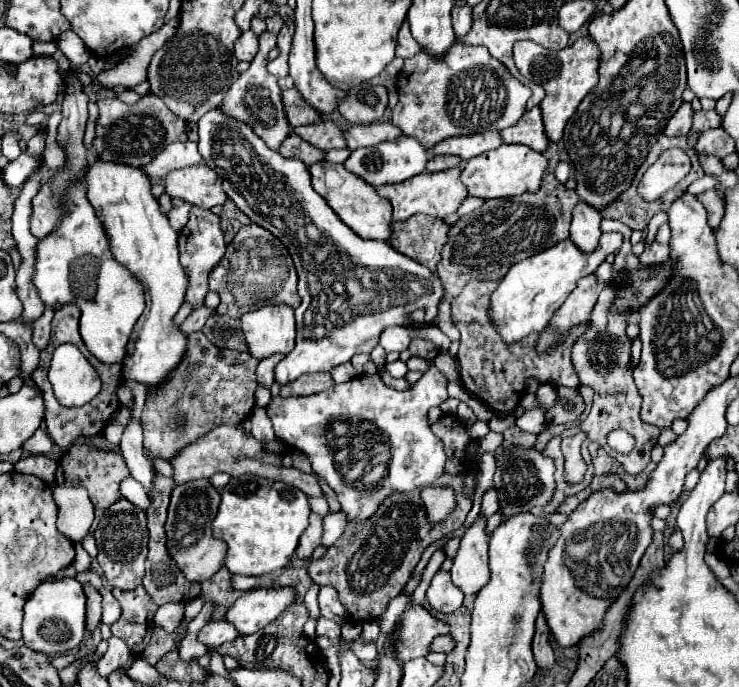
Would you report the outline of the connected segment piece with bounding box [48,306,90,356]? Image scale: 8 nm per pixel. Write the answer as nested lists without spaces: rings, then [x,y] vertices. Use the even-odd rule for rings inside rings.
[[[62,306],[60,310],[56,310],[54,320],[52,320],[52,336],[50,336],[50,344],[48,348],[56,348],[60,344],[76,344],[84,356],[90,356],[90,352],[86,350],[80,334],[78,334],[78,318],[80,318],[80,310],[76,306]]]

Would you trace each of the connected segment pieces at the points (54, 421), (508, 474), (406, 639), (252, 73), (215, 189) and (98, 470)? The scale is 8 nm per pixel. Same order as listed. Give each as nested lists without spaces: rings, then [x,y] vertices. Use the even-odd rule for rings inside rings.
[[[48,348],[40,352],[40,364],[38,364],[36,372],[32,374],[32,380],[38,384],[38,388],[40,388],[42,394],[44,394],[44,404],[46,404],[44,422],[46,422],[48,434],[50,434],[50,438],[54,440],[54,444],[56,444],[58,448],[66,450],[66,448],[72,446],[72,442],[74,442],[78,436],[94,436],[94,434],[98,434],[98,432],[104,428],[104,424],[110,420],[110,416],[112,416],[114,412],[118,412],[120,402],[118,402],[116,390],[118,390],[118,386],[122,384],[122,366],[120,366],[120,364],[104,364],[104,362],[100,362],[100,360],[94,358],[94,364],[96,364],[96,368],[98,368],[98,372],[100,372],[100,378],[102,378],[102,392],[100,392],[90,404],[84,404],[82,408],[66,408],[66,406],[62,406],[62,404],[54,398],[52,386],[50,386],[48,376],[46,376],[46,374],[48,374],[50,356],[52,356],[52,352],[48,352]]]
[[[514,446],[510,450],[506,450],[502,456],[496,458],[496,472],[494,472],[494,488],[498,492],[498,500],[500,500],[500,514],[502,514],[502,522],[506,518],[512,518],[514,514],[520,512],[530,512],[536,506],[546,506],[552,496],[554,496],[554,488],[556,488],[556,480],[554,480],[554,460],[550,456],[544,456],[542,452],[538,452],[536,448],[526,448],[526,446]]]
[[[410,604],[396,622],[396,656],[400,662],[426,656],[436,636],[450,634],[446,622],[434,618],[422,604]]]
[[[266,30],[264,34],[260,34],[260,50],[256,54],[256,58],[252,60],[250,68],[240,74],[240,78],[234,82],[234,86],[230,86],[228,94],[224,96],[222,104],[218,106],[226,116],[232,116],[244,124],[248,124],[256,136],[260,136],[268,148],[274,148],[278,150],[280,144],[286,140],[288,132],[292,132],[290,124],[288,124],[288,118],[284,116],[284,104],[280,100],[280,86],[278,86],[278,78],[272,76],[268,70],[266,70],[266,60],[264,56],[276,46],[276,34]]]
[[[196,164],[180,170],[172,170],[164,178],[166,194],[172,198],[182,198],[198,208],[214,208],[226,202],[226,194],[220,184],[220,176],[212,172],[206,164]]]
[[[74,444],[66,456],[58,460],[58,472],[56,472],[56,484],[60,486],[82,486],[88,490],[88,496],[94,504],[94,508],[108,508],[112,506],[122,494],[120,494],[120,482],[128,478],[128,466],[124,464],[124,458],[116,450],[102,450],[90,444]]]

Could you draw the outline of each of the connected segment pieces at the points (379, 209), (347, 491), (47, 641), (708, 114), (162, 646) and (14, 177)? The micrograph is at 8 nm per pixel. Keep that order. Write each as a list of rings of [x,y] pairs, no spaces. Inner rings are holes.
[[[318,162],[318,164],[312,164],[308,170],[312,174],[314,190],[328,202],[328,206],[338,214],[338,218],[346,226],[350,226],[360,238],[372,238],[372,240],[382,240],[382,242],[390,240],[392,206],[388,204],[388,200],[378,196],[376,188],[372,184],[368,184],[368,182],[360,180],[358,176],[354,176],[352,172],[348,172],[344,168],[344,164]]]
[[[430,366],[422,374],[422,378],[406,392],[396,392],[394,388],[386,386],[378,374],[358,376],[344,384],[334,384],[330,390],[312,396],[276,396],[268,406],[268,416],[272,420],[276,436],[282,438],[290,448],[306,454],[314,474],[318,474],[322,480],[326,480],[326,484],[330,484],[330,488],[334,488],[342,512],[348,514],[348,520],[362,522],[370,518],[378,510],[382,500],[392,492],[410,492],[430,486],[444,472],[446,456],[442,442],[432,434],[426,414],[432,406],[442,404],[448,398],[446,382],[448,380],[436,366]]]
[[[56,578],[40,584],[24,606],[22,640],[34,652],[44,652],[48,656],[64,654],[78,648],[86,632],[86,596],[76,578]]]
[[[700,110],[694,114],[694,124],[692,124],[692,130],[696,134],[696,138],[704,132],[704,130],[710,130],[710,128],[716,128],[722,124],[722,116],[716,112],[716,110]]]
[[[178,626],[174,632],[170,632],[170,634],[166,634],[166,630],[162,630],[162,628],[156,628],[154,634],[152,634],[150,644],[148,644],[148,646],[144,648],[144,652],[142,652],[142,658],[154,666],[154,664],[156,664],[158,660],[162,660],[168,652],[174,652],[174,650],[176,650],[176,642],[178,642],[180,638],[184,638],[184,636],[186,636],[186,630],[180,628],[180,626]]]
[[[21,140],[19,146],[22,152],[16,160],[12,160],[6,168],[2,168],[2,178],[8,186],[16,186],[22,188],[26,184],[26,180],[36,174],[42,166],[44,166],[44,154],[40,156],[32,156],[28,154],[27,142]]]

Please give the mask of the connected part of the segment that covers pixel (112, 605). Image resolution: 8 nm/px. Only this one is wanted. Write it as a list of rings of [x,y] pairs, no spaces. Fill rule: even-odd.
[[[100,588],[100,592],[102,592],[102,598],[104,598],[102,600],[102,622],[112,626],[112,624],[118,622],[120,614],[122,614],[122,608],[108,588]]]

